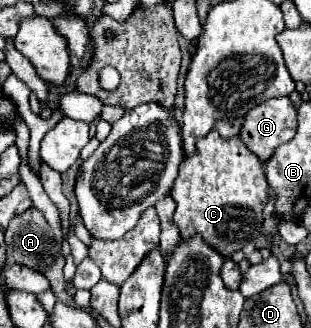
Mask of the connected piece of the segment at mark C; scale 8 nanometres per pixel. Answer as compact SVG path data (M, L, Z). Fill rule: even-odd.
M211 131L195 141L195 153L179 165L179 177L169 193L177 205L173 223L179 227L183 239L201 235L219 255L231 257L259 235L267 189L263 163L247 151L243 141L239 137L223 139L217 131Z

